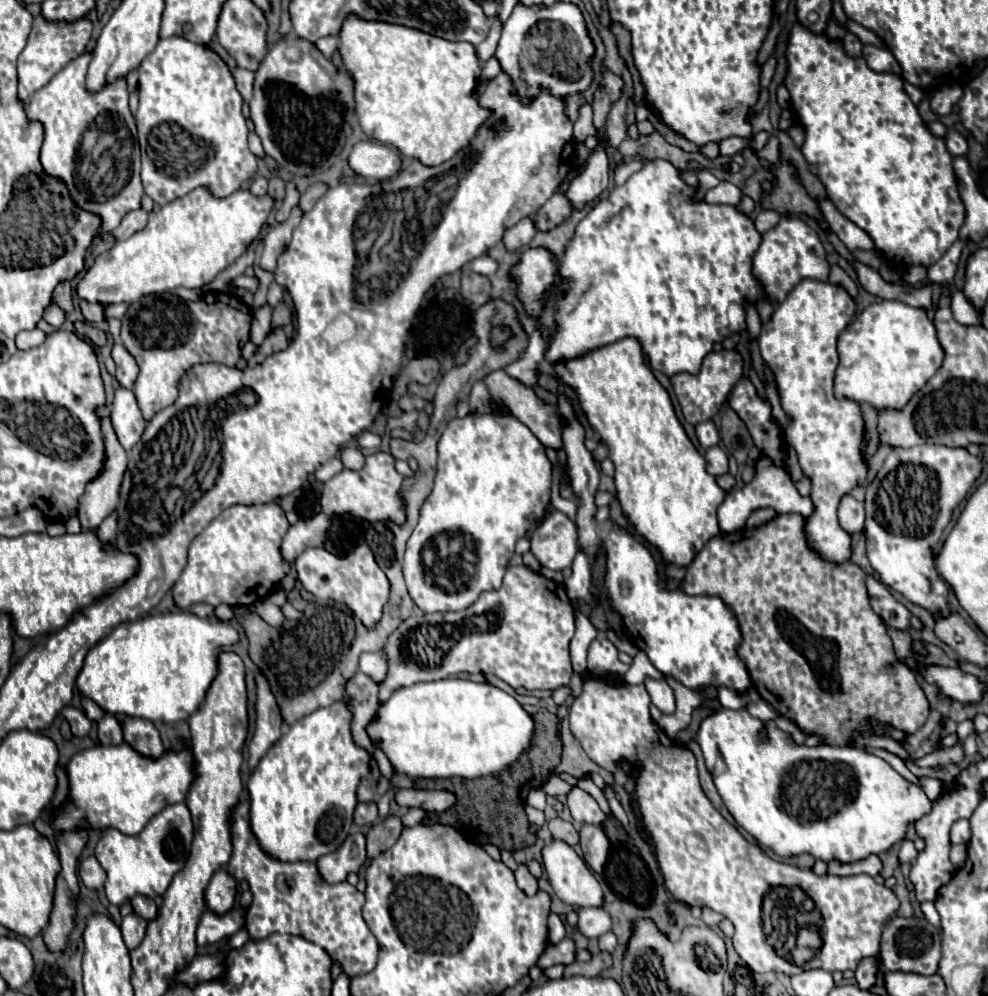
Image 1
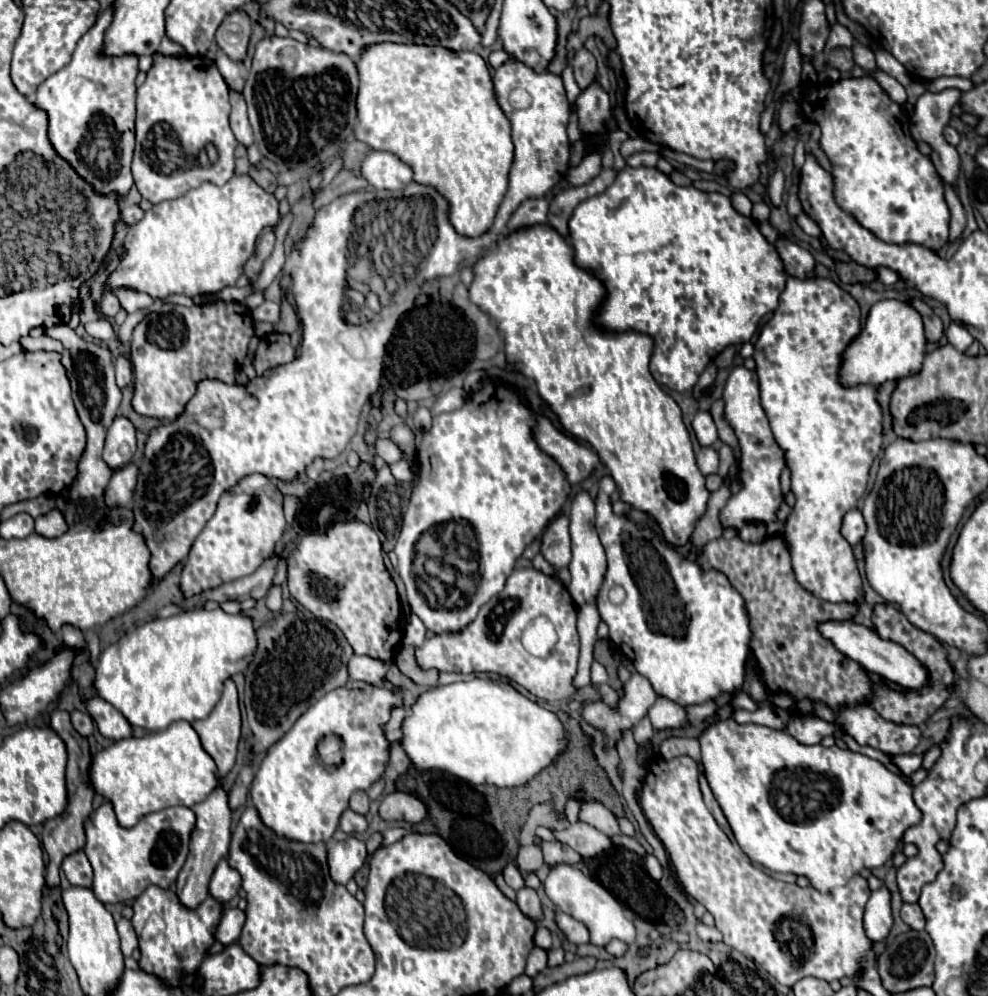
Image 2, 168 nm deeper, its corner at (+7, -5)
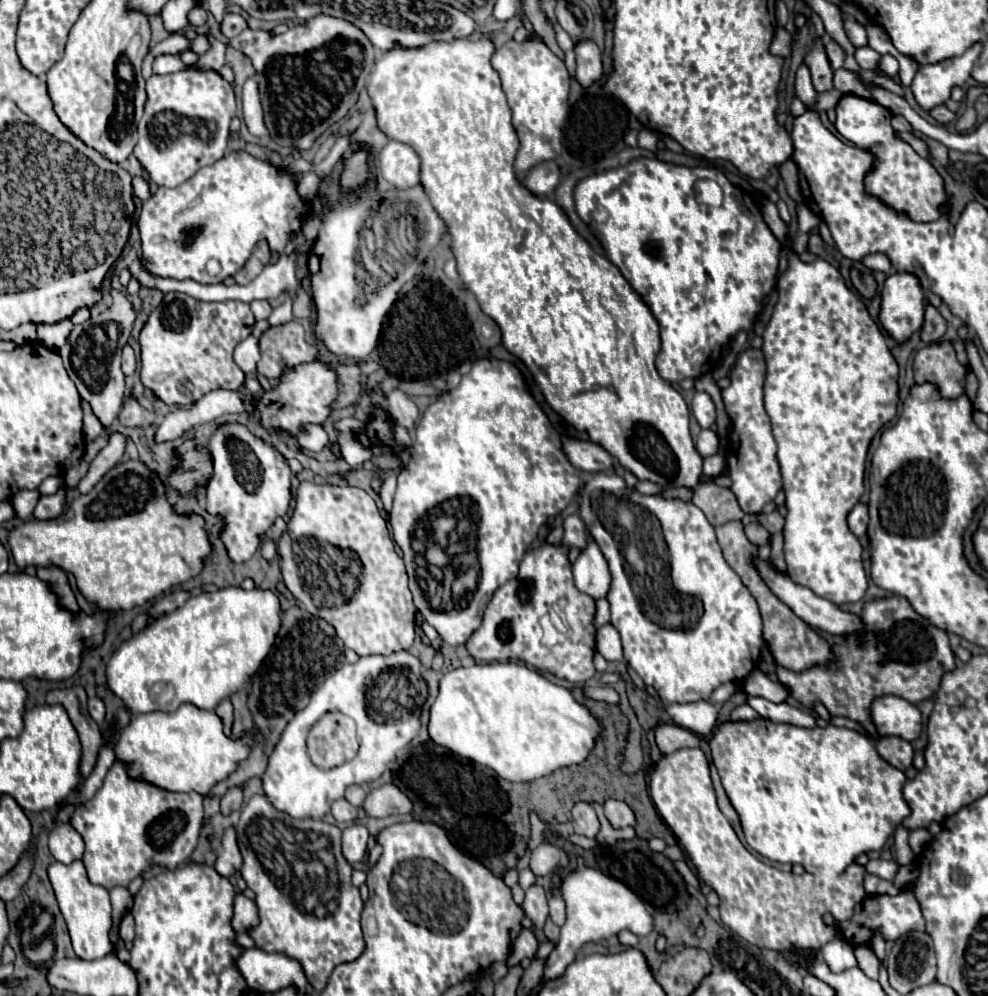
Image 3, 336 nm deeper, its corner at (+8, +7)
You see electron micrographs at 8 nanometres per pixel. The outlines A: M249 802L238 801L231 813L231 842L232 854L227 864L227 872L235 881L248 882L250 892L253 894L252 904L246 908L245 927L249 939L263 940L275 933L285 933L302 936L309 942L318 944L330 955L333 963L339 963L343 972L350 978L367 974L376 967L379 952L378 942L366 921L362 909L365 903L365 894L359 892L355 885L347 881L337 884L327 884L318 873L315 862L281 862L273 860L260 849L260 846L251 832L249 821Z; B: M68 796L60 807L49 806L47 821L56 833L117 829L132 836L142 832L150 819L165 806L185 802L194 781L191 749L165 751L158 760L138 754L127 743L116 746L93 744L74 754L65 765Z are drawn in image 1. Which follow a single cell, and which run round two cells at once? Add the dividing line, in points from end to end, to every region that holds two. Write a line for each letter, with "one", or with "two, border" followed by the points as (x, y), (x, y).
A: one
B: one

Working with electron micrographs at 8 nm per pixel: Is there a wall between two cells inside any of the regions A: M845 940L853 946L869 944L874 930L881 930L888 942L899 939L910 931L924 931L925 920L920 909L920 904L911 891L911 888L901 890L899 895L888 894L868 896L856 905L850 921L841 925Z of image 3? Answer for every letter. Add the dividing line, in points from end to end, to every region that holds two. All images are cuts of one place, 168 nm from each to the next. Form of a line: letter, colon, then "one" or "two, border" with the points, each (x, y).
A: one

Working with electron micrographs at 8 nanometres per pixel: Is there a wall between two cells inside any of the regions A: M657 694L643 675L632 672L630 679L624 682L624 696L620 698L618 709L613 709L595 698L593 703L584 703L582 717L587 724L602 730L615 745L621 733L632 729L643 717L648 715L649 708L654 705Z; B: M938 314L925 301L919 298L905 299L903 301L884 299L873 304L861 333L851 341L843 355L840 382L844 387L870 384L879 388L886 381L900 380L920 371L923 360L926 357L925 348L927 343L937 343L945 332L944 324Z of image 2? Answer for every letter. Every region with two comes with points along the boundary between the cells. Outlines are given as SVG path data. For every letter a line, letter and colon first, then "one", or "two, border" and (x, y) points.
A: one
B: two, border (909, 300), (910, 304), (920, 315), (923, 323), (923, 334), (928, 342)

